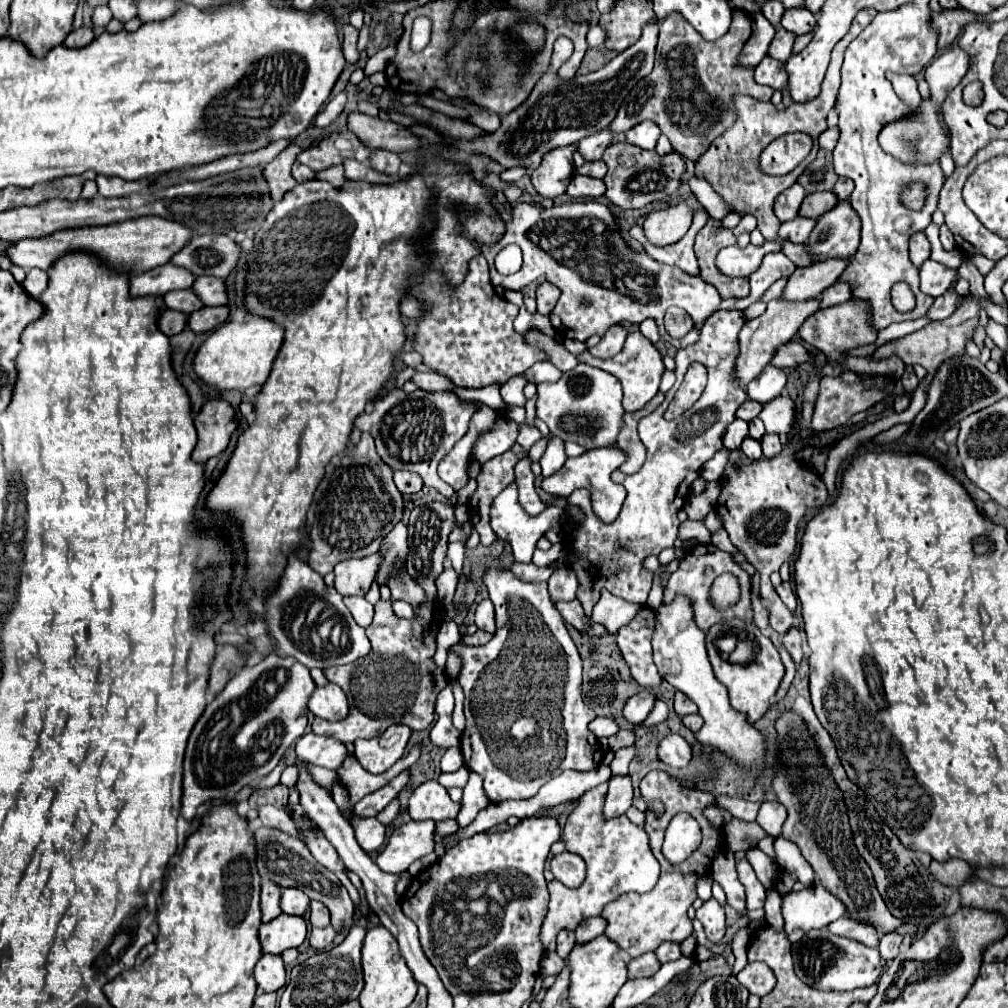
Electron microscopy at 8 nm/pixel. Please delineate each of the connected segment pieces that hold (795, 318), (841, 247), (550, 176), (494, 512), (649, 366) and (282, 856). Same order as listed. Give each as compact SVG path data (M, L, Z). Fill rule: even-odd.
M771 300L767 304L767 310L765 310L763 316L759 316L755 320L749 320L741 328L741 332L739 332L739 356L737 356L737 366L735 366L735 378L737 378L737 382L741 382L743 390L771 362L777 346L793 340L793 336L797 334L797 330L803 324L803 320L817 312L817 306L819 306L817 300L809 300L809 302Z
M847 200L839 202L817 220L809 240L805 242L807 254L813 258L813 262L829 258L851 260L859 246L859 232L861 220L857 218L857 212Z
M565 146L551 150L537 170L531 172L531 184L543 198L557 198L565 194L567 180L573 174L573 152L577 146Z
M513 482L513 486L507 486L491 504L491 528L499 540L505 540L511 544L511 550L513 550L513 556L517 562L531 562L537 540L549 528L561 526L563 520L565 520L565 512L561 508L553 508L553 506L547 508L547 514L537 514L537 516L525 514L525 510L519 504L519 498L517 498L517 484L515 482Z
M631 332L627 336L627 342L623 346L623 350L607 360L599 360L595 356L589 354L589 350L585 350L583 354L577 356L577 362L585 362L589 366L597 366L599 370L605 370L609 374L613 374L621 386L623 386L623 410L625 412L635 412L639 408L643 408L657 392L659 392L659 382L661 382L661 374L665 370L663 362L661 362L661 354L657 352L657 348L641 334L641 332Z
M261 826L253 830L255 846L257 846L257 870L261 878L269 878L281 888L299 888L313 900L323 902L331 912L331 922L337 932L345 932L353 924L353 902L347 890L339 884L337 876L321 866L309 852L303 840L289 838L289 834L281 834L281 830L269 830Z

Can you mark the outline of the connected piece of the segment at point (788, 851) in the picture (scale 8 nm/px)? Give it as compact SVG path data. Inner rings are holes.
M775 840L775 852L777 852L777 864L779 864L781 872L797 874L797 878L799 878L799 882L803 886L811 886L813 884L813 880L815 880L813 868L801 856L797 846L793 846L793 842L789 842L789 840Z

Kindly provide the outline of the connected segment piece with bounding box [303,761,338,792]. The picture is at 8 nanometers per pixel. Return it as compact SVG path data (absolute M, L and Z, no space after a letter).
M307 761L305 762L305 766L309 770L309 773L315 778L315 781L324 788L327 788L331 792L331 786L334 782L338 782L338 774L336 771L330 771L325 768L319 767L317 765L311 764Z

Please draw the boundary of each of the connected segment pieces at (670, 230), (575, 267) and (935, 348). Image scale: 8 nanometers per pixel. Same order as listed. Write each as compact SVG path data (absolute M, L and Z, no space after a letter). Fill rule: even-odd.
M679 202L665 210L651 212L643 224L645 236L655 246L673 244L685 236L685 232L693 222L693 214L695 214L695 208L687 202Z
M595 200L565 202L553 208L541 208L535 204L517 204L511 214L511 222L505 222L505 234L495 244L477 244L491 268L493 286L509 290L521 290L527 282L539 276L547 278L553 286L561 288L561 296L553 314L549 314L553 328L563 338L585 342L591 336L601 336L611 326L641 324L647 318L657 322L663 340L675 348L685 348L699 340L699 332L673 340L663 328L663 314L669 306L679 306L693 316L701 326L719 306L719 292L703 282L699 276L691 276L675 266L661 264L647 254L635 254L621 242L619 224L609 206ZM575 220L575 222L573 222ZM507 244L517 244L523 250L523 268L517 274L503 276L495 270L493 258Z
M963 264L963 266L959 268L959 274L961 274L961 278L969 280L969 284L971 284L969 296L975 296L975 299L970 299L972 297L968 297L953 316L949 316L949 318L945 318L945 320L941 320L941 322L931 322L931 324L925 326L923 330L919 330L919 332L915 332L915 334L909 334L909 336L905 336L905 338L901 338L901 340L889 342L889 344L881 346L881 348L873 354L873 358L889 358L889 356L897 354L905 364L921 364L921 366L925 366L927 372L929 372L927 378L919 384L919 388L913 392L911 406L909 406L903 414L891 416L891 420L893 420L895 424L897 424L897 422L911 422L911 420L919 414L919 410L923 410L925 400L927 400L927 392L925 392L925 390L927 390L927 386L931 384L931 378L933 378L933 374L937 372L939 364L945 362L947 358L953 358L953 356L963 354L963 352L965 352L965 342L967 342L967 338L973 336L973 328L975 328L975 326L982 326L985 328L988 323L989 317L983 309L980 310L979 300L986 299L991 302L993 302L993 300L991 296L985 292L985 288L983 288L983 276L979 274L979 270L977 270L975 264Z

